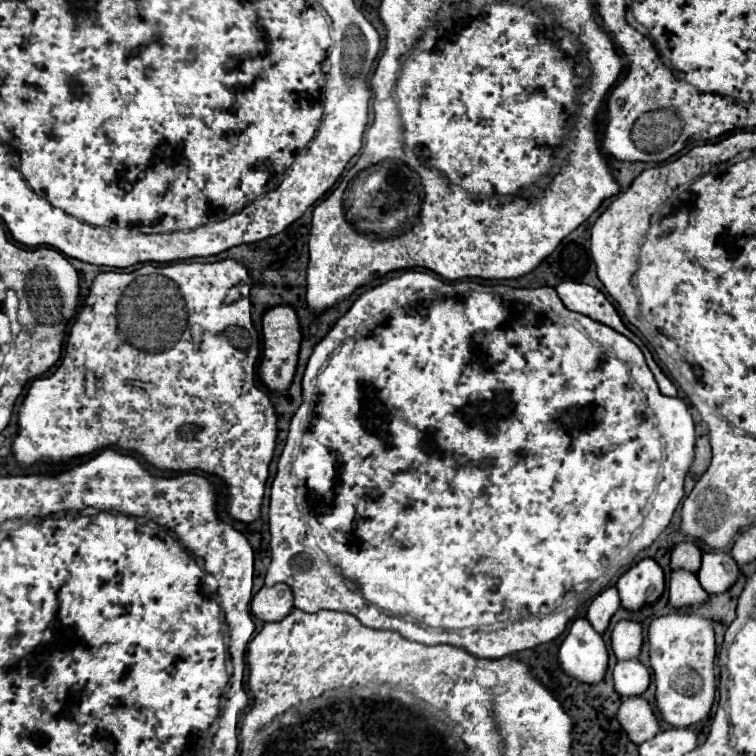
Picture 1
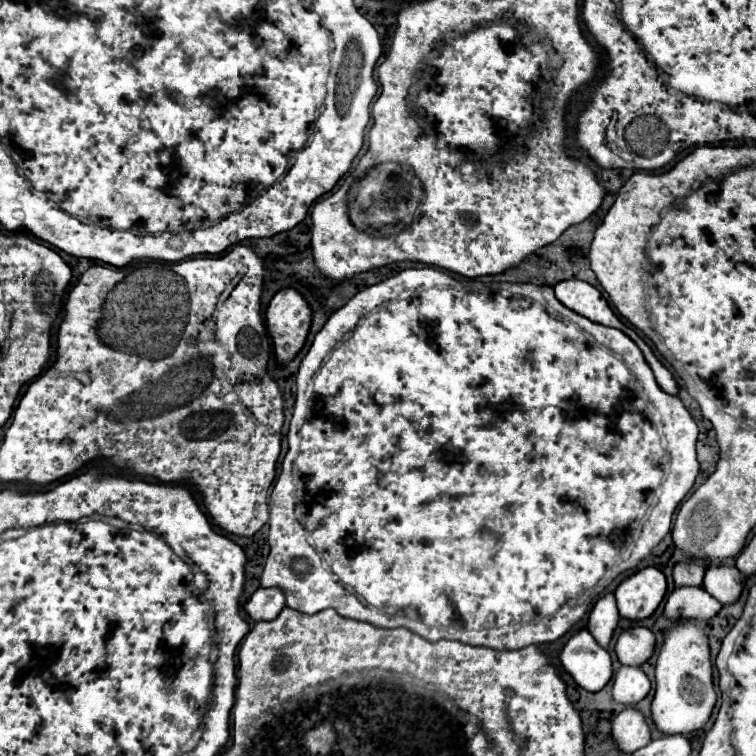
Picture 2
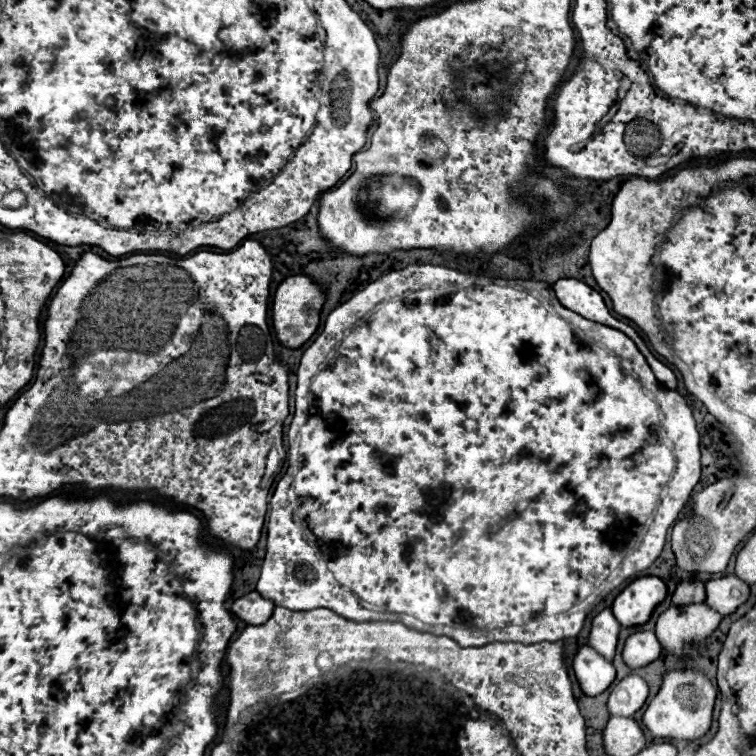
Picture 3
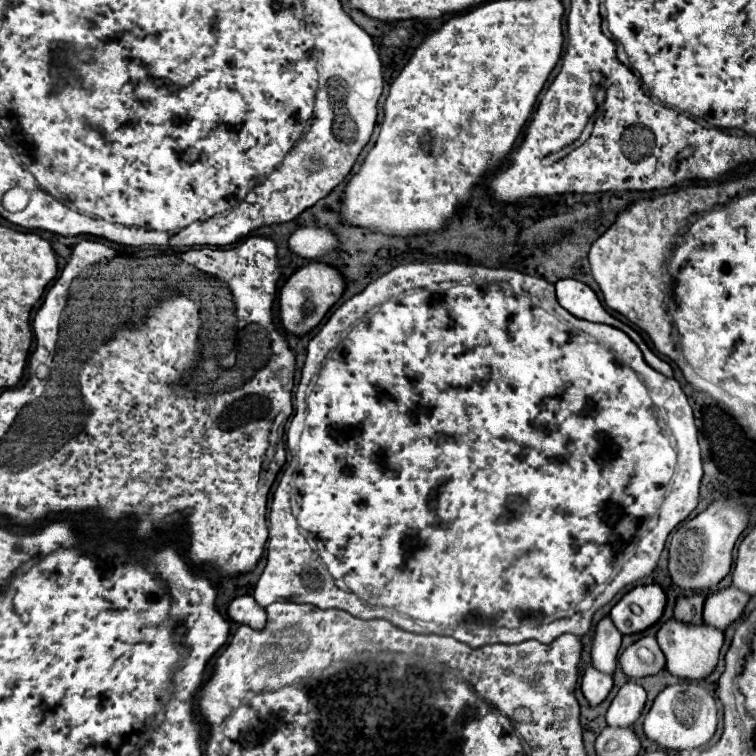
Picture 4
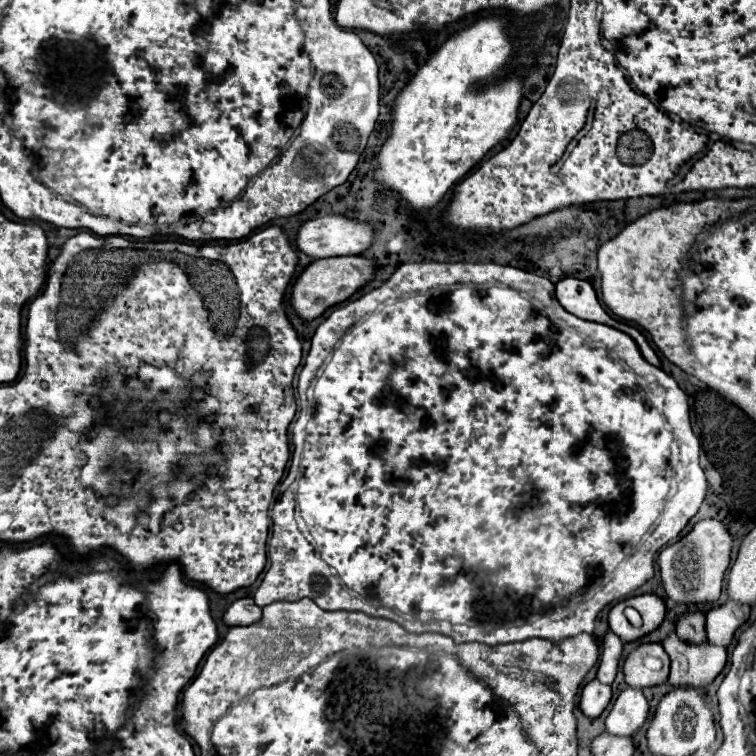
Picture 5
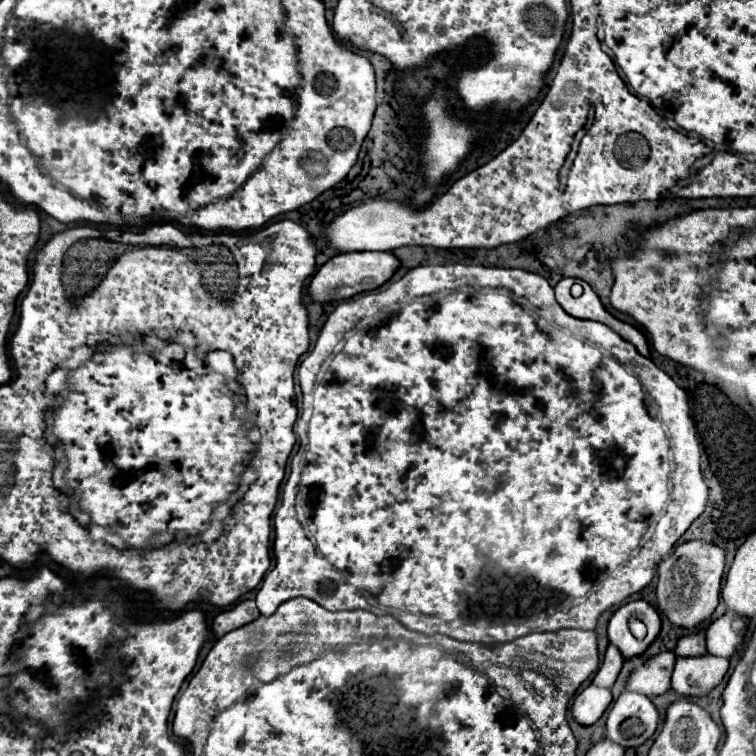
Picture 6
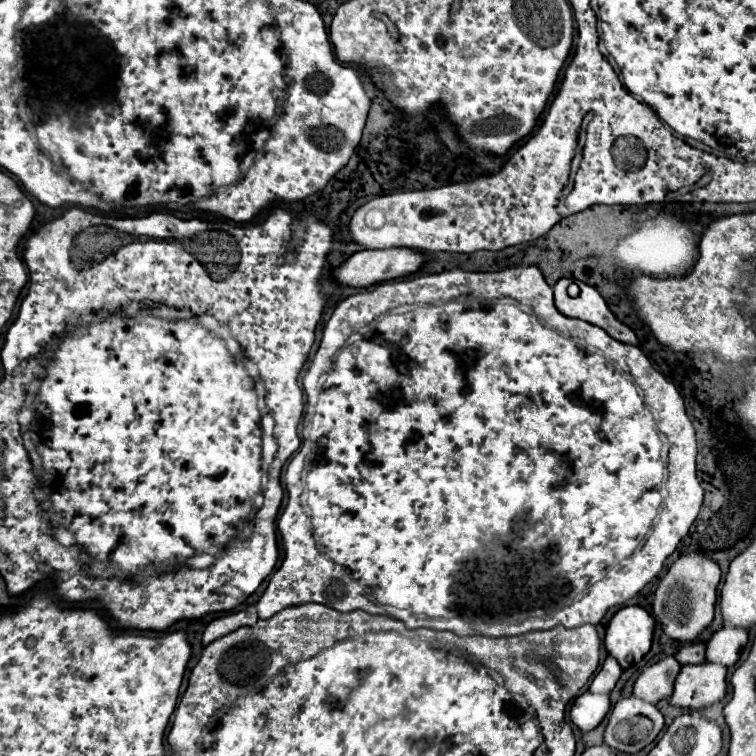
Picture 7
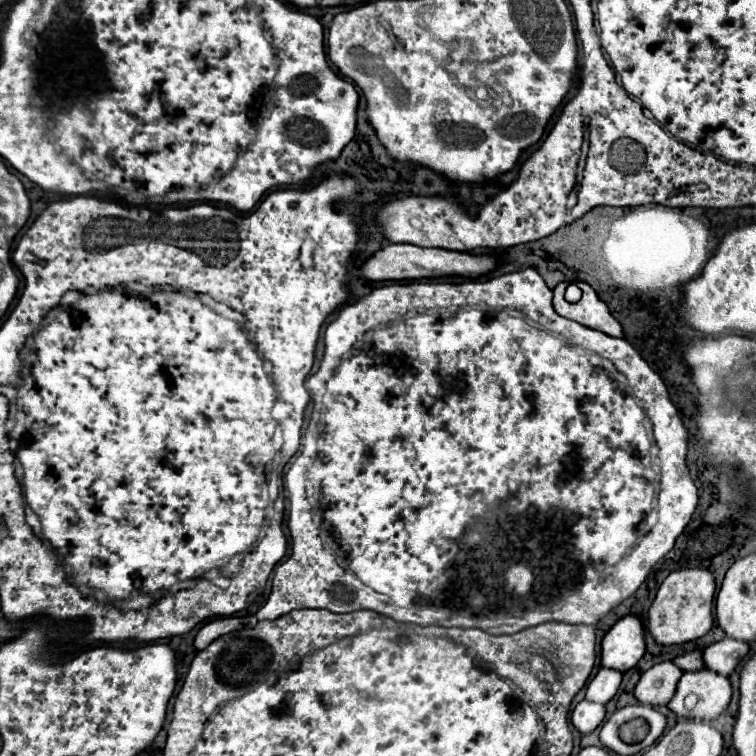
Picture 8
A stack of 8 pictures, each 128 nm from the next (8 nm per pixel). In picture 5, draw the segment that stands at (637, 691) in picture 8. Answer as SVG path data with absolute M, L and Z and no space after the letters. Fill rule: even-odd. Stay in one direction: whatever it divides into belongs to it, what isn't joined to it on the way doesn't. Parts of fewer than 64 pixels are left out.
M650 642L650 644L642 644L638 648L634 648L628 658L624 660L624 678L626 684L632 688L646 688L646 686L656 686L668 680L668 672L670 672L670 658L668 654L662 650L662 646L658 642ZM644 656L654 656L662 662L662 666L658 670L650 670L644 666Z

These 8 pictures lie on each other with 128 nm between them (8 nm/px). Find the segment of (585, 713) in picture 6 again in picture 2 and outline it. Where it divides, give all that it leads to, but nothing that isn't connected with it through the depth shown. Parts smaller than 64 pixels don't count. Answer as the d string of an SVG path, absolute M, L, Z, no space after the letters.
M588 630L572 634L560 652L560 664L588 692L600 692L612 678L610 654L598 646Z

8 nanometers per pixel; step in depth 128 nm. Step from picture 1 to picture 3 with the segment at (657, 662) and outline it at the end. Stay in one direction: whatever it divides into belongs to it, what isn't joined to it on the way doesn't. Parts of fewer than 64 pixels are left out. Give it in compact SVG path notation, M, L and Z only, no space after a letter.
M692 666L668 670L662 676L660 692L652 698L648 710L644 712L642 722L658 738L698 740L710 730L714 702L716 702L716 688L702 672L698 672Z

